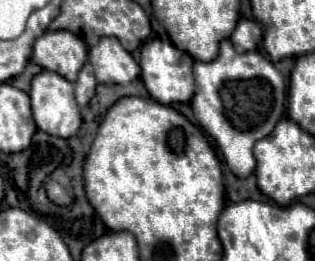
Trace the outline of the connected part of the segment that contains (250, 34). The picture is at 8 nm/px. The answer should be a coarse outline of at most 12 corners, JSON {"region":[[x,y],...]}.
{"region":[[241,18],[231,42],[237,52],[257,48],[263,28]]}

